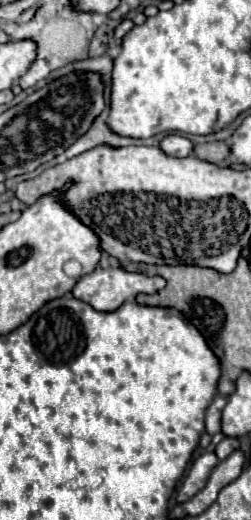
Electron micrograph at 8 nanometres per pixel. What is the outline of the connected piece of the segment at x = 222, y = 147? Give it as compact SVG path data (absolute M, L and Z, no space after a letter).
M206 142L196 146L196 156L200 160L214 162L218 166L228 166L228 156L230 156L230 146L228 142Z

